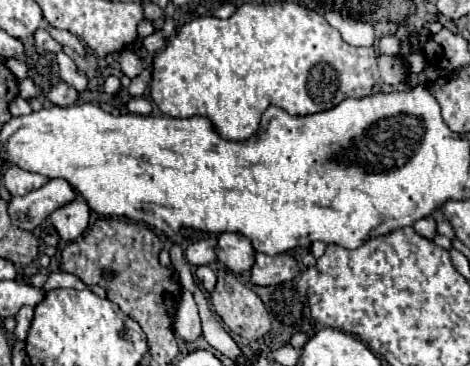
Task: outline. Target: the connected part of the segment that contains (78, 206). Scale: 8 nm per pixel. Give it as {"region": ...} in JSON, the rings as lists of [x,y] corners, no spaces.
{"region":[[[76,198],[50,214],[50,220],[62,240],[72,242],[88,228],[90,208],[82,198]]]}

